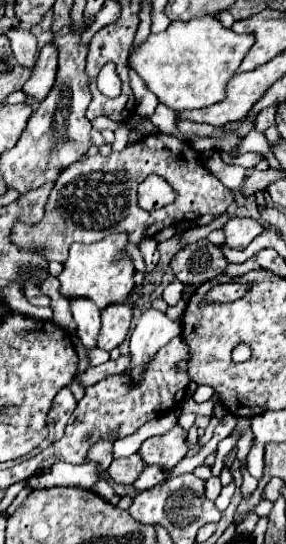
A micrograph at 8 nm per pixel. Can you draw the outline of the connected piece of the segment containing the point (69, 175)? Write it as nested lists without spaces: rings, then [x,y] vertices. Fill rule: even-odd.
[[[157,133],[149,135],[147,141],[141,139],[135,145],[125,147],[119,153],[111,153],[107,157],[97,153],[65,169],[47,199],[43,221],[35,227],[21,225],[17,245],[33,245],[45,253],[47,261],[65,263],[69,245],[75,241],[95,243],[107,237],[107,233],[129,233],[121,257],[127,255],[133,261],[135,271],[143,273],[145,261],[137,249],[141,239],[153,237],[163,227],[179,221],[195,221],[205,213],[225,213],[231,203],[233,193],[209,169],[203,167],[199,153],[189,143]],[[147,175],[159,175],[173,187],[177,197],[171,205],[151,213],[145,213],[137,205],[137,185]]]

